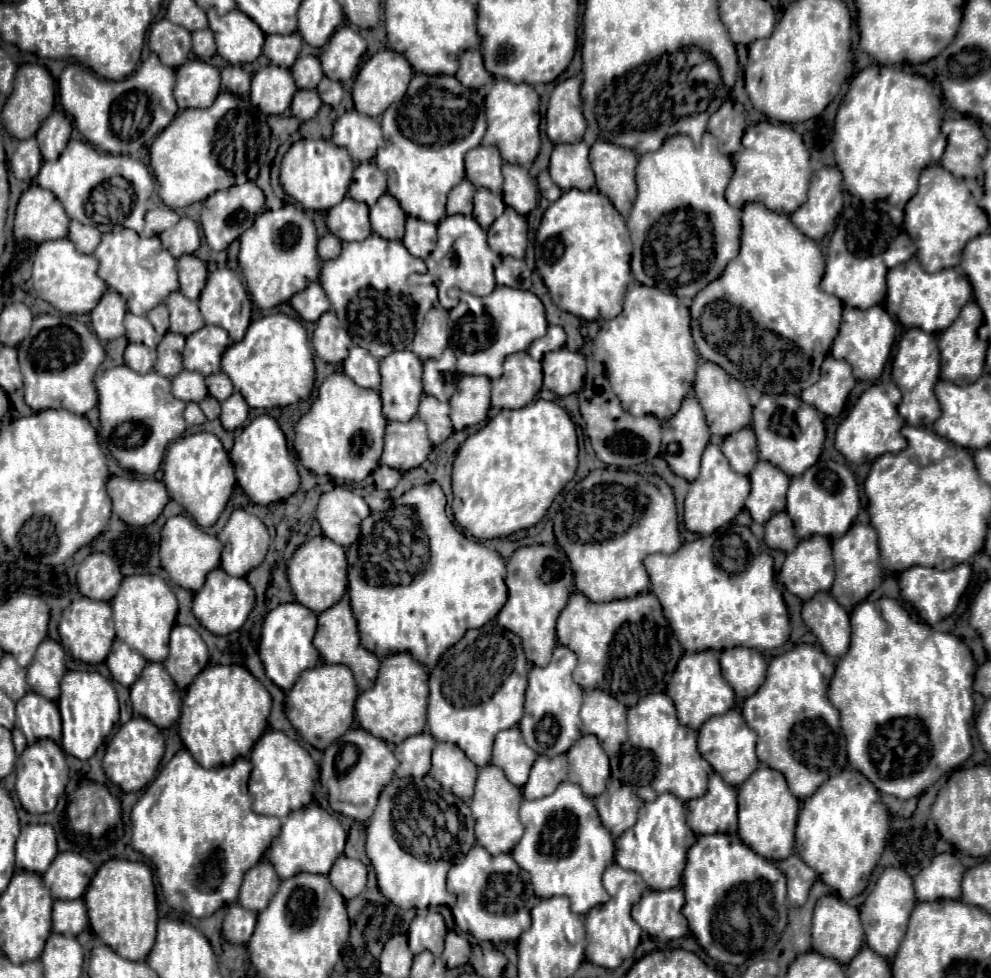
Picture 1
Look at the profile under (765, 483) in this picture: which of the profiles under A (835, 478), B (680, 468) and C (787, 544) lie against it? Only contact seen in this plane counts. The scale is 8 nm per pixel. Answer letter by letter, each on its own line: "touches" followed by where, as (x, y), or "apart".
A: touches (785, 493)
B: apart
C: touches (773, 515)

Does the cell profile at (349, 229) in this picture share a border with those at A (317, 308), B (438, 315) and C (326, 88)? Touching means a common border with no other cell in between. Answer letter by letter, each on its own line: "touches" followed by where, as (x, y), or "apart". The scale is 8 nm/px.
A: apart
B: apart
C: apart

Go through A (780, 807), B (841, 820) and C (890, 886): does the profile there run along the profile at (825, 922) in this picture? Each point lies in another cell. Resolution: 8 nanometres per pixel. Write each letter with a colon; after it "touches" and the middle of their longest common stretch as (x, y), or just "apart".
A: apart
B: touches (840, 897)
C: touches (861, 925)

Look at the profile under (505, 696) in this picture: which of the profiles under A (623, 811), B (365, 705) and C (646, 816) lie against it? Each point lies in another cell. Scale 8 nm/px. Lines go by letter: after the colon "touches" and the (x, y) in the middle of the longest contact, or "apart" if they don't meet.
A: apart
B: touches (427, 699)
C: apart

